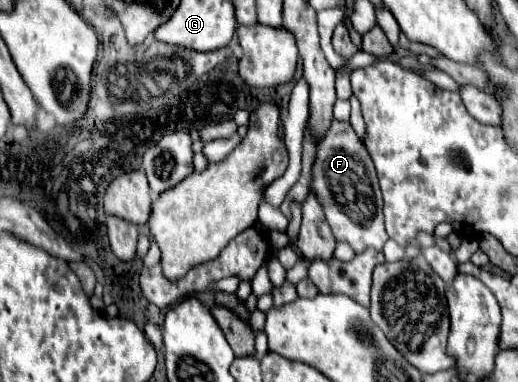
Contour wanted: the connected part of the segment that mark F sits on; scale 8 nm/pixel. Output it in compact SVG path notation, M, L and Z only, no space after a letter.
M332 119L328 131L318 141L318 153L310 175L310 193L320 201L336 241L346 241L354 253L362 253L368 247L382 251L388 241L382 215L382 193L370 153L350 123Z

